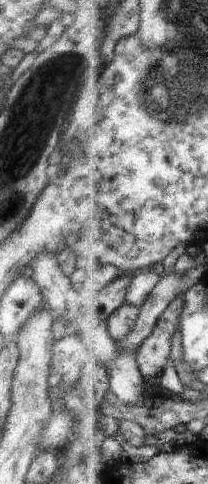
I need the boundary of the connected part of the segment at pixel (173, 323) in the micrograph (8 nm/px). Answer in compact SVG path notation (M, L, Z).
M181 294L159 320L156 330L138 349L138 362L144 377L159 375L171 359L171 345L181 323L187 298Z

